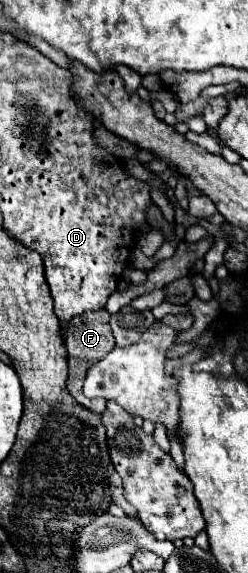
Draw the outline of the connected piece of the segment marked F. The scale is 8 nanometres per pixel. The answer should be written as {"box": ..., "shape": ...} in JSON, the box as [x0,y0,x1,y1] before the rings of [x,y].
{"box":[67,311,115,413],"shape":[[[91,311],[91,313],[81,313],[79,317],[73,317],[67,325],[67,353],[69,353],[69,379],[67,379],[67,389],[73,395],[73,399],[83,405],[85,409],[93,411],[93,413],[103,413],[107,401],[103,399],[87,399],[81,391],[87,369],[91,369],[91,365],[95,365],[97,361],[101,361],[113,347],[115,347],[115,339],[109,327],[109,313],[107,311]]]}

